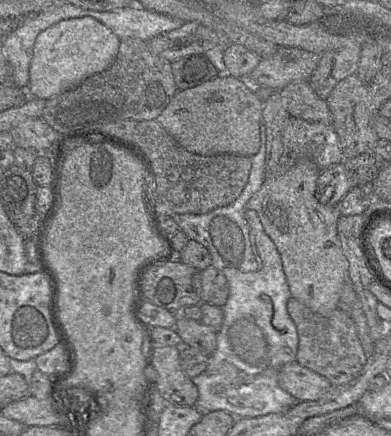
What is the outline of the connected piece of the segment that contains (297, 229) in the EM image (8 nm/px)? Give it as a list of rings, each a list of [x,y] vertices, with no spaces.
[[[299,160],[295,165],[293,165],[289,170],[287,170],[282,175],[267,175],[266,173],[266,177],[261,188],[248,201],[248,208],[256,211],[265,233],[271,238],[281,256],[283,271],[286,276],[291,296],[298,300],[299,302],[301,302],[302,304],[304,304],[313,312],[320,315],[328,315],[330,314],[330,312],[338,308],[338,303],[341,297],[341,289],[346,282],[349,282],[348,281],[349,263],[342,251],[341,243],[339,240],[337,223],[341,215],[337,209],[337,205],[336,206],[323,205],[315,197],[316,182],[320,173],[321,169],[311,160]]]

